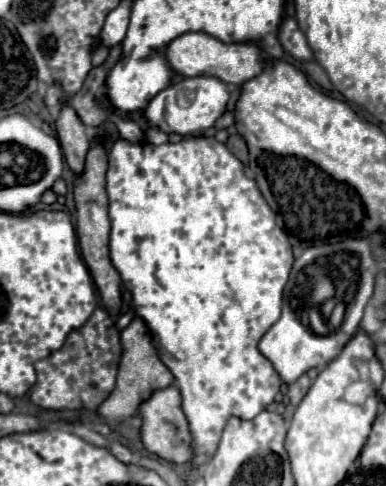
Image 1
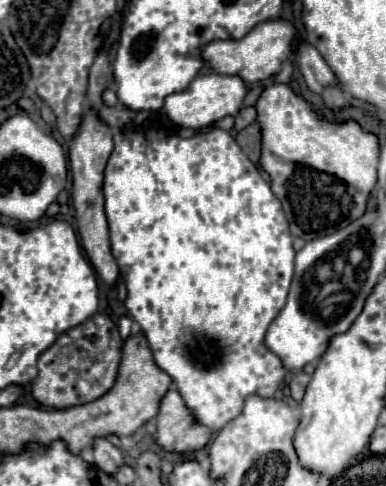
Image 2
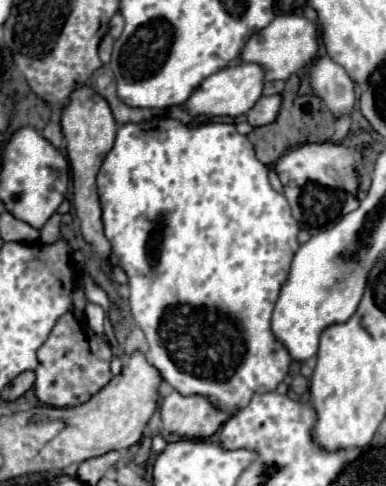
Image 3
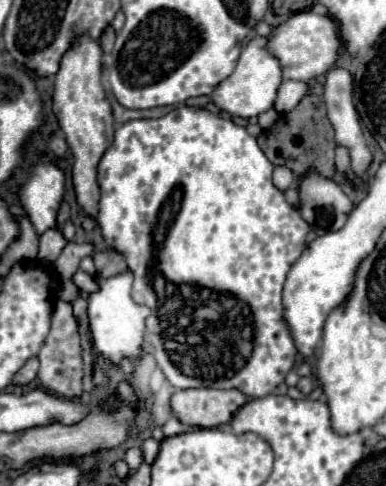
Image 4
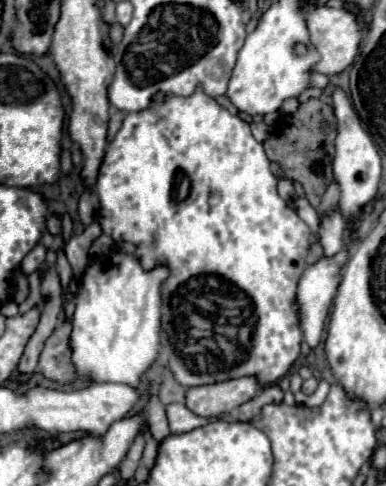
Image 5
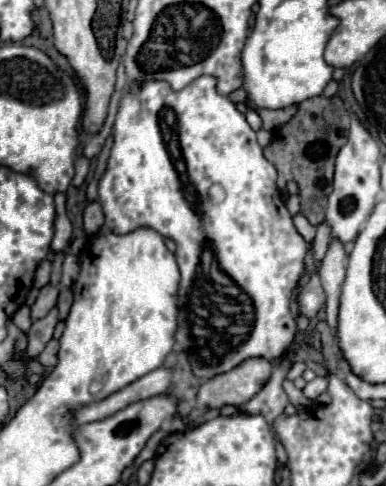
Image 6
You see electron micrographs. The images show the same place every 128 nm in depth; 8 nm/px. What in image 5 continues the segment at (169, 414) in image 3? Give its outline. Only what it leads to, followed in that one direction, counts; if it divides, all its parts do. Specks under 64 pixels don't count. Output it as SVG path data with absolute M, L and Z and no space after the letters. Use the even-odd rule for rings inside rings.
M242 376L208 386L196 386L188 388L186 406L198 416L222 416L248 402L260 388L262 384L258 382L258 376Z

